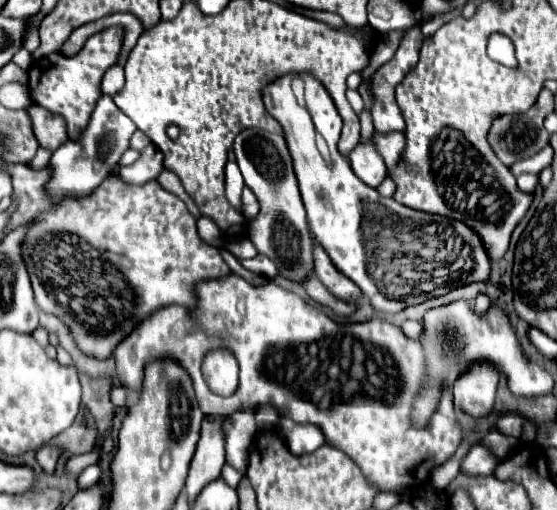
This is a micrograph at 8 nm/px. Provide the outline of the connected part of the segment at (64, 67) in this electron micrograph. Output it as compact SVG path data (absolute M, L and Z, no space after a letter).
M112 26L94 34L76 56L66 58L60 52L54 52L46 58L36 60L28 70L28 76L30 76L28 88L30 88L32 102L38 106L44 106L52 114L60 114L68 122L70 140L76 140L80 132L88 126L90 114L98 98L102 96L100 92L102 76L110 66L118 64L118 56L122 52L122 40L124 40L124 28Z

